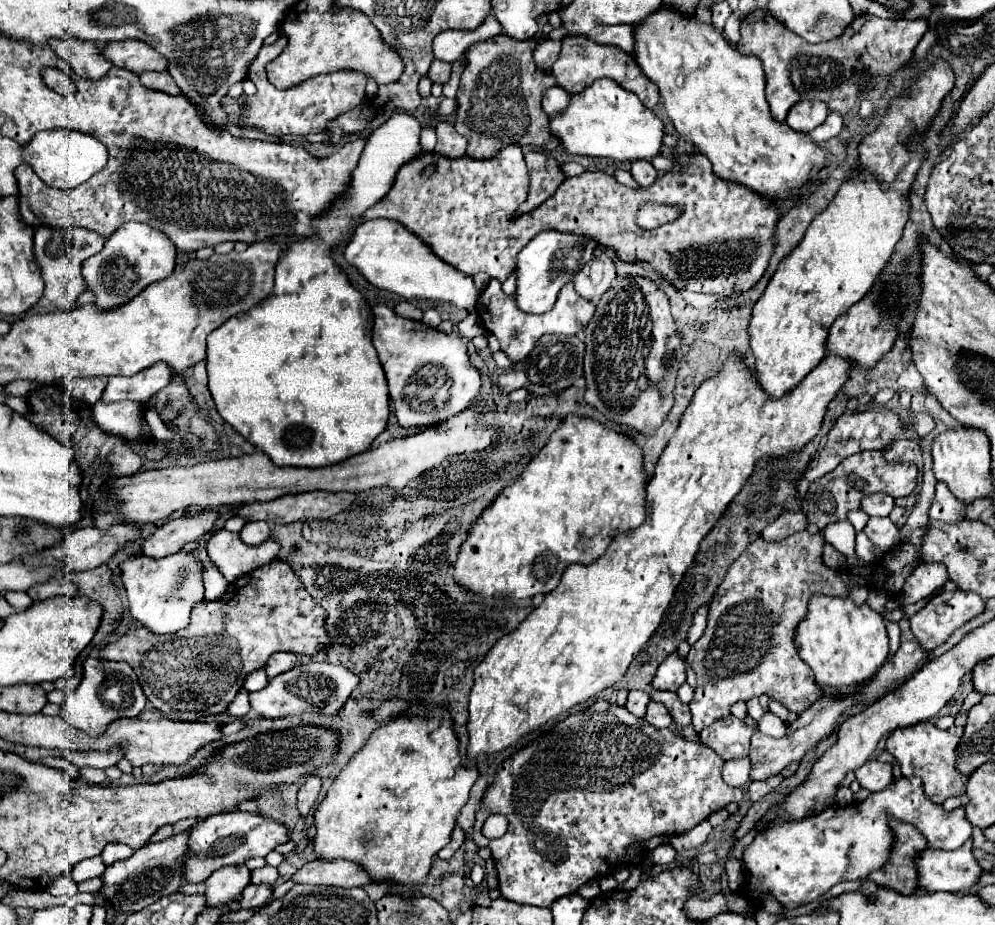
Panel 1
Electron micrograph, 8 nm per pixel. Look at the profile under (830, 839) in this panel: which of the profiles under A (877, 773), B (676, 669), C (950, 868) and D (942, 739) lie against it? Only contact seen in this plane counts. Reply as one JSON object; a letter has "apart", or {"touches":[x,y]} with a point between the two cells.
{"A":{"touches":[882,789]},"B":"apart","C":{"touches":[950,849]},"D":{"touches":[923,788]}}

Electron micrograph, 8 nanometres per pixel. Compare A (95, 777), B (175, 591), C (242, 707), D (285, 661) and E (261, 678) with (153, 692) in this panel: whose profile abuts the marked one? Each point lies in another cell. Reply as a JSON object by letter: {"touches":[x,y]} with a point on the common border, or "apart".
{"A":"apart","B":{"touches":[173,631]},"C":{"touches":[232,700]},"D":{"touches":[281,651]},"E":{"touches":[249,673]}}

